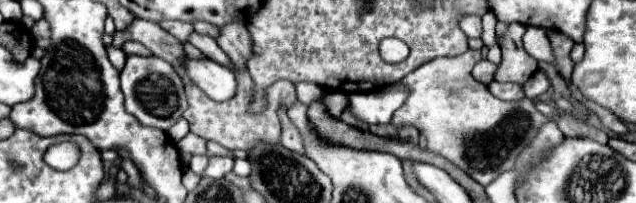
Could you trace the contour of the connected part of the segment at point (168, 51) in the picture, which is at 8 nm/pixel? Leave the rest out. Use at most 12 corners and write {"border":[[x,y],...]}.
{"border":[[135,19],[113,35],[113,47],[139,41],[171,65],[185,57],[183,43],[157,23]]}

